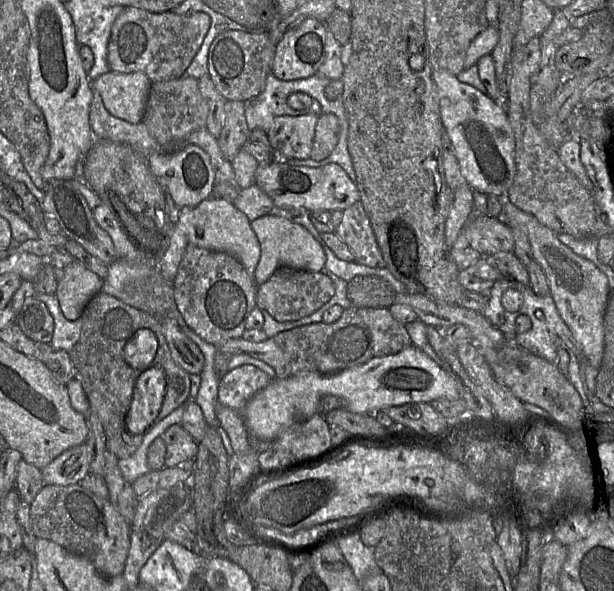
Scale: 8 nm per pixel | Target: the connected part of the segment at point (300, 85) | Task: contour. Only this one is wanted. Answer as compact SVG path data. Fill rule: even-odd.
M270 72L266 78L264 90L255 98L243 101L249 131L259 128L267 132L277 117L308 114L308 108L304 110L291 108L287 103L288 97L295 92L308 91L315 86L326 87L331 81L320 74L285 81L278 79Z

